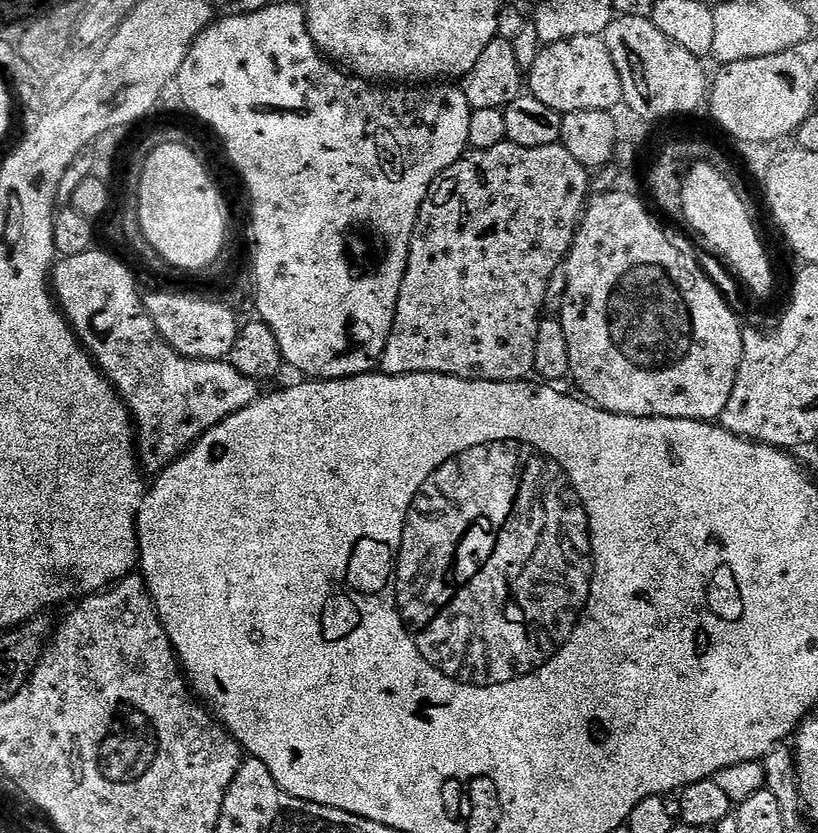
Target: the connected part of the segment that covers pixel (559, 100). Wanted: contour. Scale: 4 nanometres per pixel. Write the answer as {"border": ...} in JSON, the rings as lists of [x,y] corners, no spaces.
{"border":[[[600,36],[566,38],[553,44],[543,45],[539,50],[541,52],[532,60],[532,69],[529,72],[527,69],[526,72],[527,91],[534,98],[538,98],[538,102],[546,102],[546,106],[561,114],[574,110],[612,110],[615,109],[616,103],[618,105],[621,103],[620,75],[618,70],[614,70],[614,62]]]}

